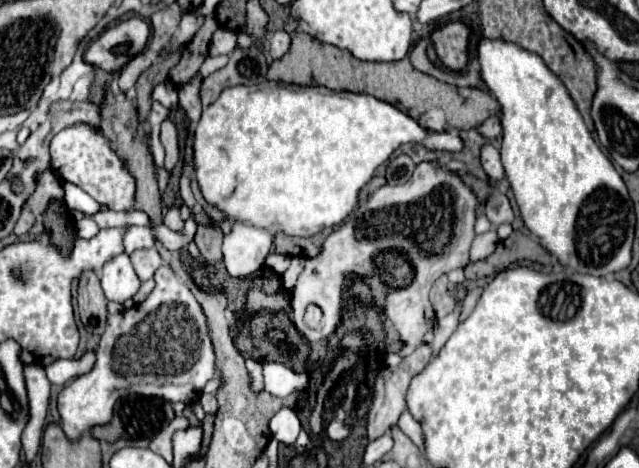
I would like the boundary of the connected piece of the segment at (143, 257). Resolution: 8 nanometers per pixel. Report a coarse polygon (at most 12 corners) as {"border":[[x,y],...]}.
{"border":[[138,249],[130,253],[140,281],[154,277],[164,265],[158,251]]}

